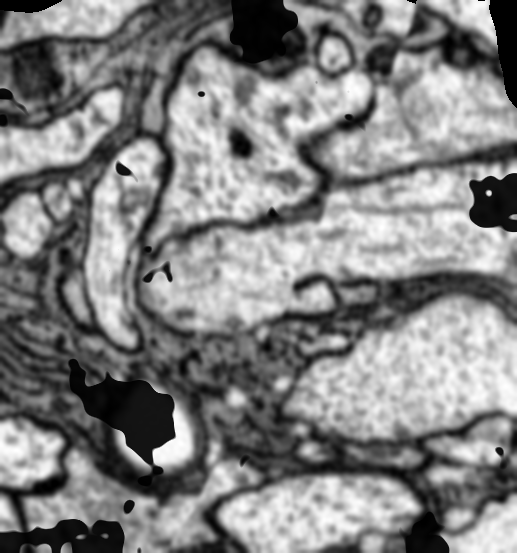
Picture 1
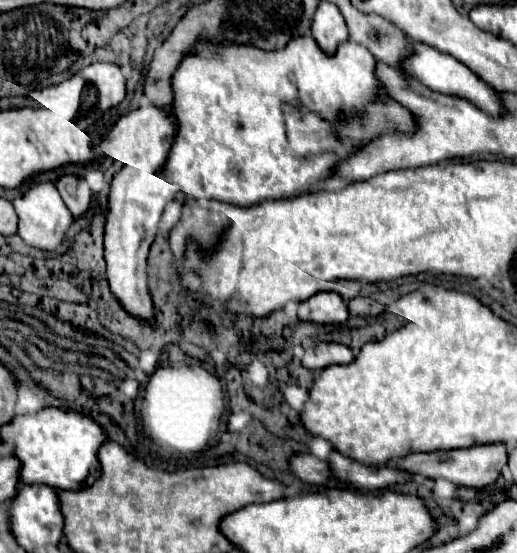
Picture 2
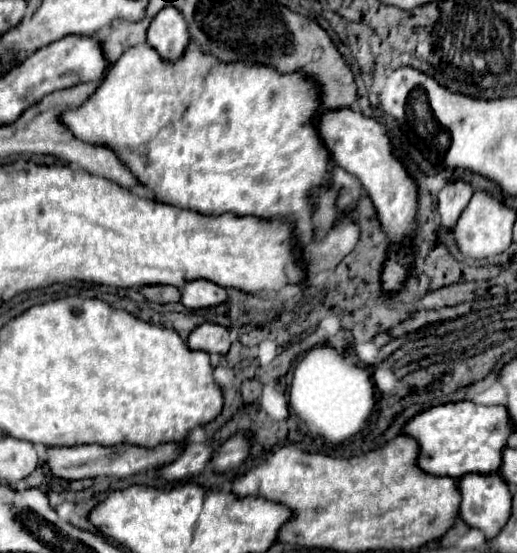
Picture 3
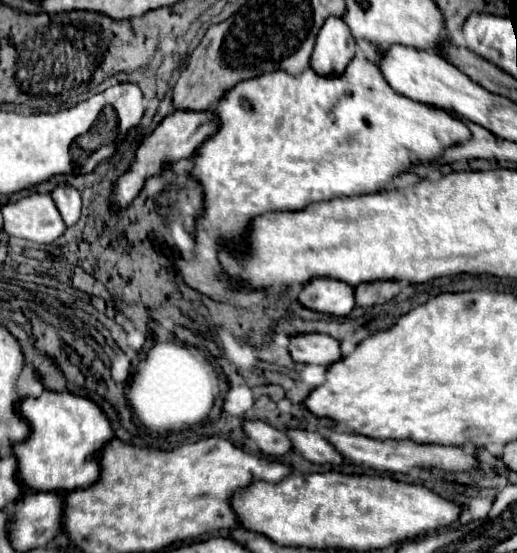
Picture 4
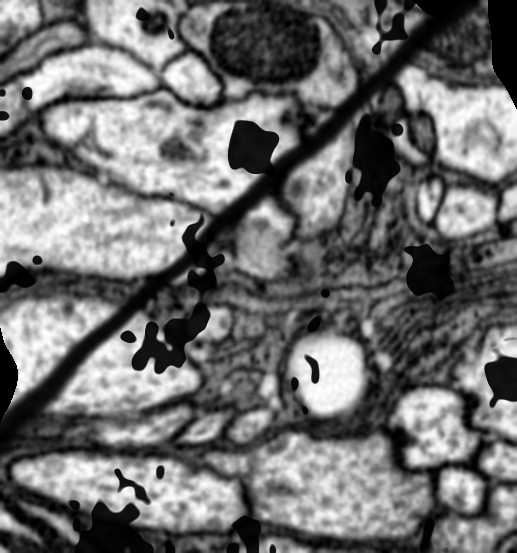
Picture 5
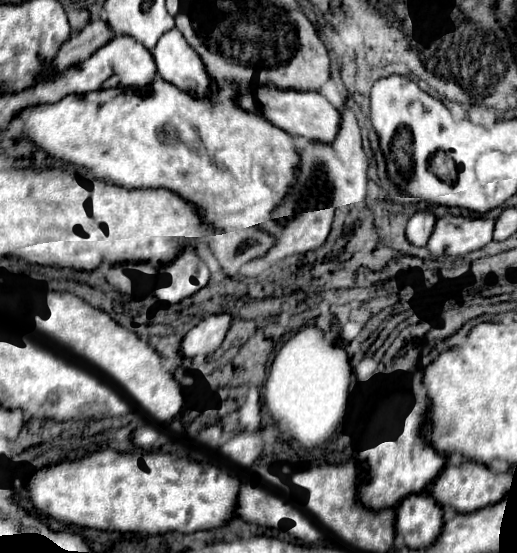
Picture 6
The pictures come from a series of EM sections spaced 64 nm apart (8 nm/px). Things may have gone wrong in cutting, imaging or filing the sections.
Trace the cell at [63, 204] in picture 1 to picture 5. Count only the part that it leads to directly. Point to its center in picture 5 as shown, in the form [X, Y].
[429, 197]

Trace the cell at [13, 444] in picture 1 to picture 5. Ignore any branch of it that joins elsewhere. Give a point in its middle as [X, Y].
[430, 421]

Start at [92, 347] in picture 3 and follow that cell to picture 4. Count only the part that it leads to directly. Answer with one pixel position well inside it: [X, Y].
[476, 369]

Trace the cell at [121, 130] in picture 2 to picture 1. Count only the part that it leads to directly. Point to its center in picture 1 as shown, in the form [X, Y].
[124, 200]

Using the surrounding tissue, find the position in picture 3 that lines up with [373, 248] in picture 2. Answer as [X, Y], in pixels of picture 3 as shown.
[130, 261]

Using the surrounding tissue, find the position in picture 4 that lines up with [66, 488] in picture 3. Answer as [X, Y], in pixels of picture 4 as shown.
[471, 488]

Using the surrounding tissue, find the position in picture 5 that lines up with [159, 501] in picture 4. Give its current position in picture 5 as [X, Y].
[348, 496]

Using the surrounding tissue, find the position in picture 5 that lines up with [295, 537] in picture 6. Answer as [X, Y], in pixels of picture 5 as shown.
[294, 532]

